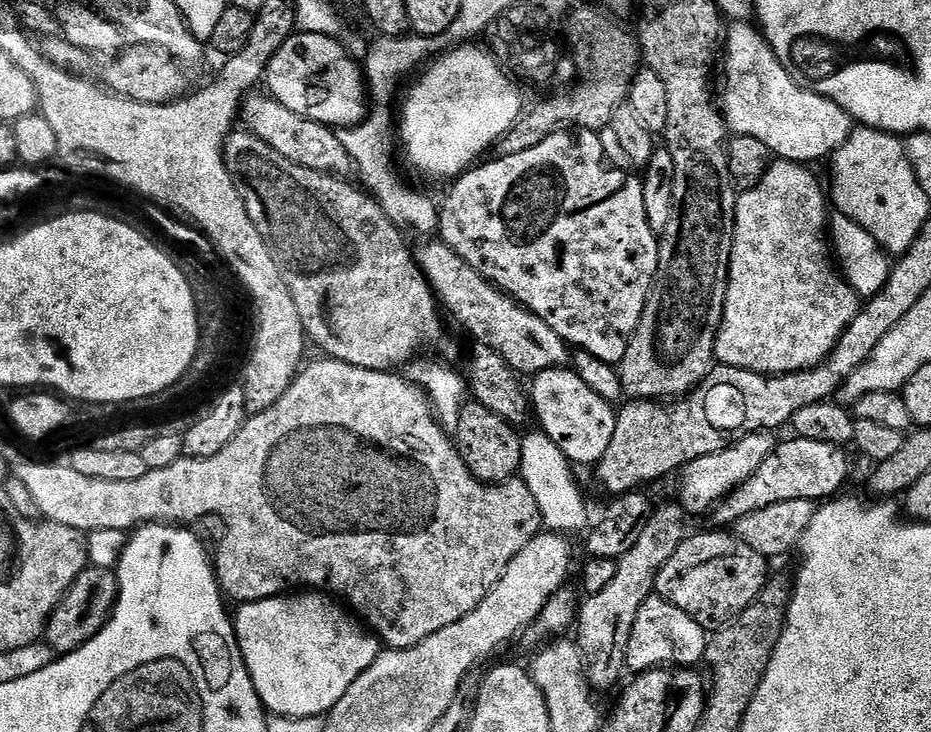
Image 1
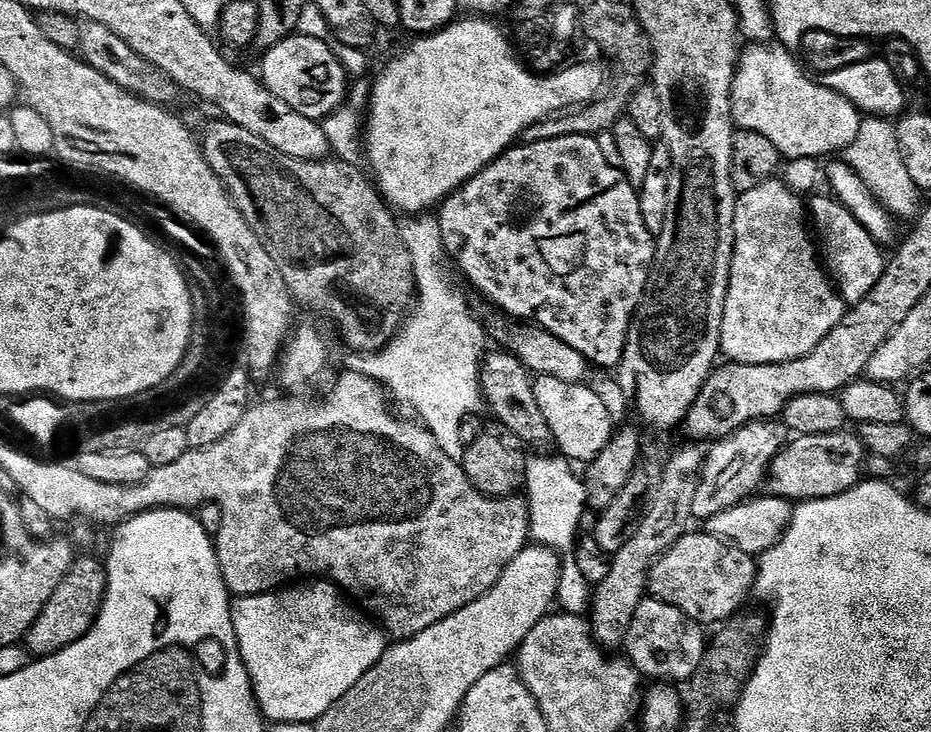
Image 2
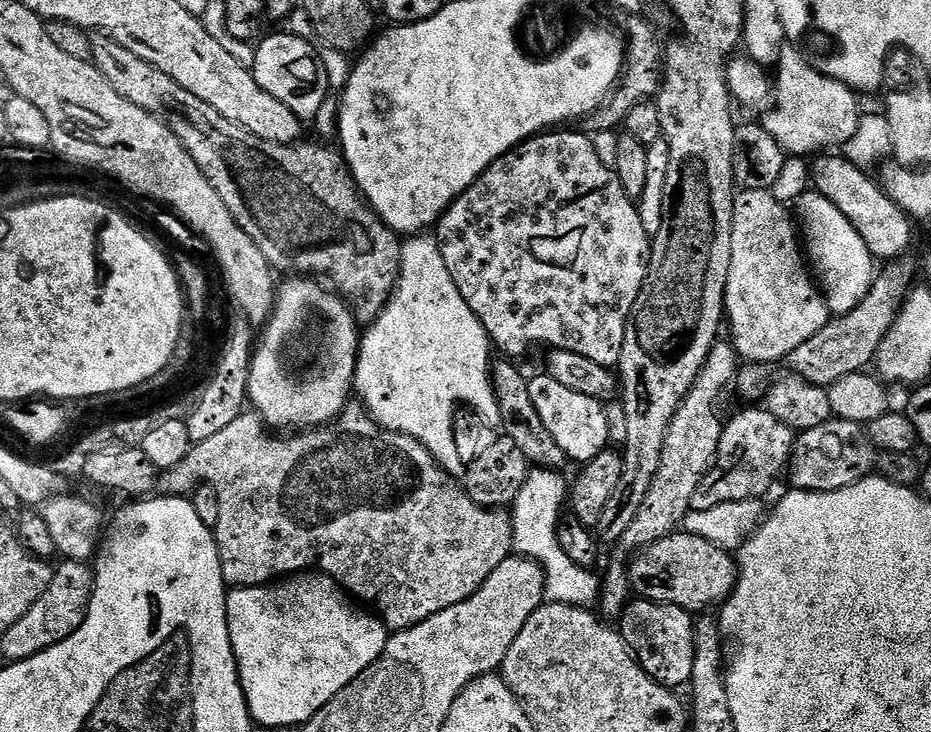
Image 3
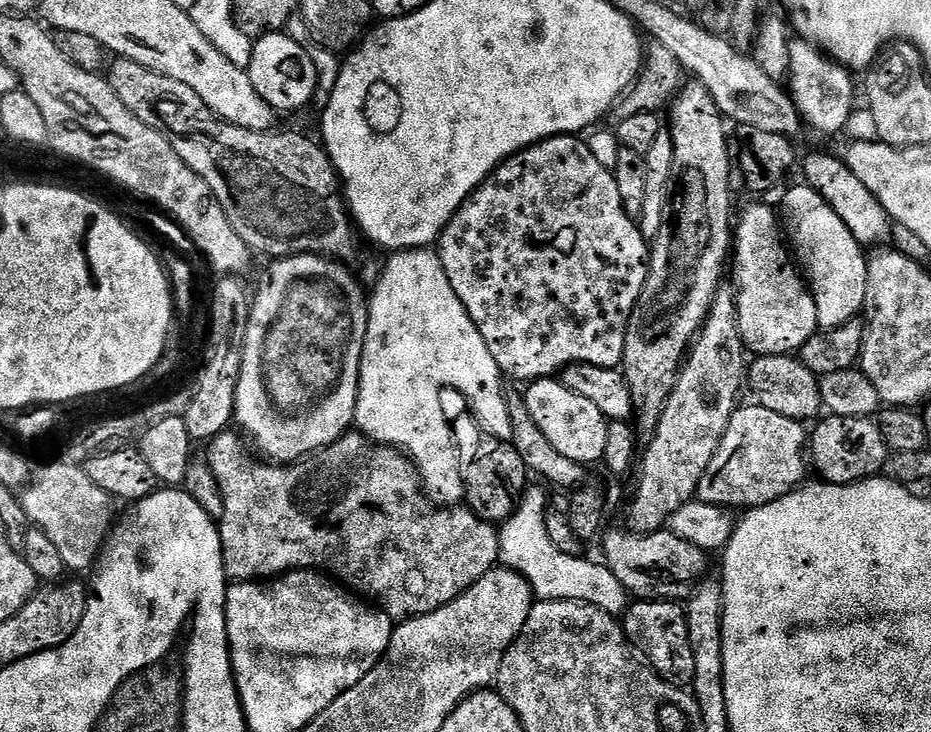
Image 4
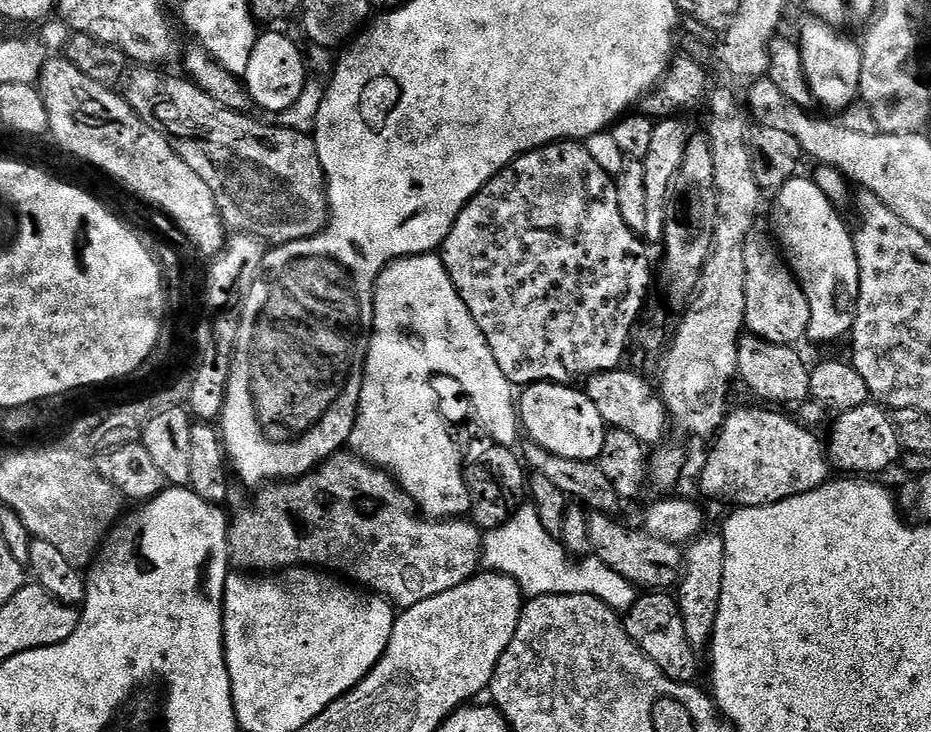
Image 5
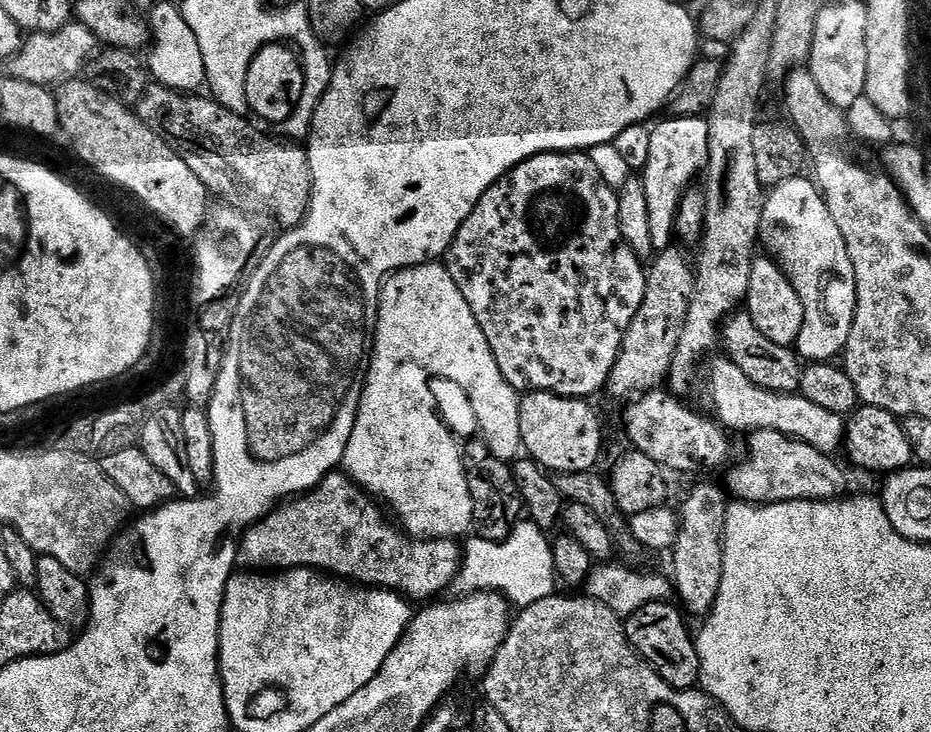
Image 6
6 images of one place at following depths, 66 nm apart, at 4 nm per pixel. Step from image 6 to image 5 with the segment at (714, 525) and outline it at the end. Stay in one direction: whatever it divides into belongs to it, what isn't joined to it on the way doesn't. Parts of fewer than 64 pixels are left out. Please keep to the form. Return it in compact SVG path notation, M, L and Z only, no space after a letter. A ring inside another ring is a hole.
M705 531L687 545L682 560L682 575L678 580L678 603L682 614L682 626L686 626L686 638L697 654L709 651L714 624L718 622L718 606L722 602L722 578L726 574L726 550L719 531Z

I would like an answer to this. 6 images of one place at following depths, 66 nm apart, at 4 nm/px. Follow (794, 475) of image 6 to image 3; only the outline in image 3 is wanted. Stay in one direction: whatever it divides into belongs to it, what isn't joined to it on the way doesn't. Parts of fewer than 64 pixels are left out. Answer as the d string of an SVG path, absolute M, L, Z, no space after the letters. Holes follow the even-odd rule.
M748 406L745 412L740 412L736 417L729 419L724 425L724 433L720 436L720 449L716 455L716 463L712 466L712 471L705 476L704 481L698 486L698 490L692 499L692 510L710 510L710 506L722 506L722 502L742 502L743 500L751 500L753 498L763 497L763 492L768 492L772 488L772 483L779 478L780 475L785 475L786 469L791 465L792 453L796 447L797 433L793 432L790 426L786 426L782 422L778 422L778 418L774 418L774 414L770 414L767 410L760 406Z

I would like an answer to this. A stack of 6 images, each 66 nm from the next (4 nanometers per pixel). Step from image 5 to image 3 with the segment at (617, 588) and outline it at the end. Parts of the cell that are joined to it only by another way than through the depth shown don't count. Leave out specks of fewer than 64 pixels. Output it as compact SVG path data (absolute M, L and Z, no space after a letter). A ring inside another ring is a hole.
M533 467L529 471L526 482L518 494L515 504L511 505L510 515L512 518L512 546L525 560L535 560L544 569L544 595L553 604L569 604L579 608L592 608L599 601L600 586L602 583L595 571L575 565L570 560L565 550L559 545L559 534L557 532L563 510L570 500L570 484L564 481L565 477L558 472L552 472L549 468Z

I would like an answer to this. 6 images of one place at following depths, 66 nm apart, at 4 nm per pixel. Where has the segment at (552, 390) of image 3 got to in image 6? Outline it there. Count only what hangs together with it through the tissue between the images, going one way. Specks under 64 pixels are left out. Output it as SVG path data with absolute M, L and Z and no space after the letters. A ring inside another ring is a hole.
M529 391L520 401L523 451L552 474L593 471L600 460L604 432L595 410L588 404L591 403L584 398Z

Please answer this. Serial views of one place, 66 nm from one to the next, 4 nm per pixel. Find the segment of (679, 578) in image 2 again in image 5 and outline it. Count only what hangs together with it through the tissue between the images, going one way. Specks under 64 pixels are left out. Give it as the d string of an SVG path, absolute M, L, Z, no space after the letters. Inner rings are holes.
M592 514L588 517L590 542L595 559L601 560L614 574L622 574L640 590L672 590L677 587L678 573L682 568L682 552L670 542L662 542L648 532L631 532L623 528L611 515Z

